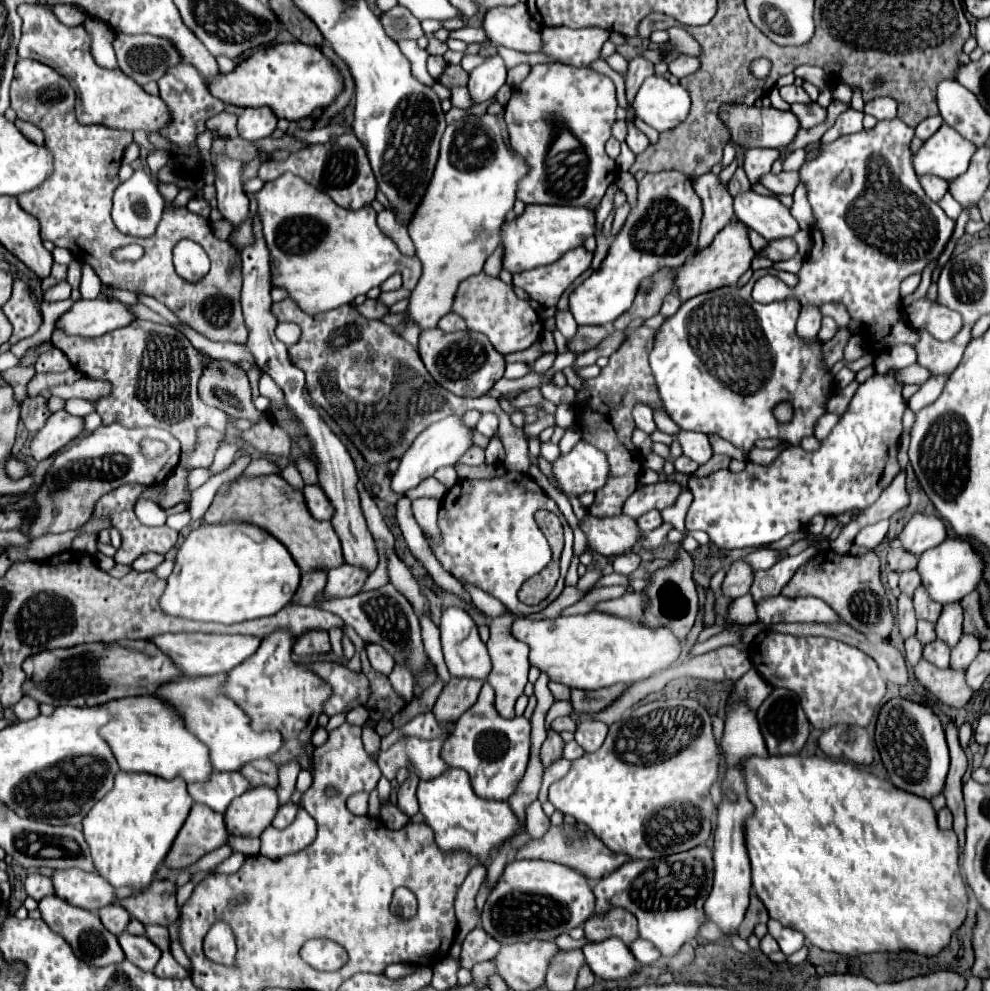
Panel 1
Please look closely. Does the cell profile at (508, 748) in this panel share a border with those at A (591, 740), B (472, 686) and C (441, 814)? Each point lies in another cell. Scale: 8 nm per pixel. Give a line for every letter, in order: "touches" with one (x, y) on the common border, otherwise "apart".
A: apart
B: touches (470, 707)
C: touches (473, 788)

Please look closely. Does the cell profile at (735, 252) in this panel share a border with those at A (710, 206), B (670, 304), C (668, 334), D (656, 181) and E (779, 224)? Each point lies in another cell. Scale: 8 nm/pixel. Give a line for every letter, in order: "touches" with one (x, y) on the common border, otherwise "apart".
A: touches (714, 236)
B: touches (678, 293)
C: touches (708, 291)
D: touches (686, 260)
E: touches (742, 222)

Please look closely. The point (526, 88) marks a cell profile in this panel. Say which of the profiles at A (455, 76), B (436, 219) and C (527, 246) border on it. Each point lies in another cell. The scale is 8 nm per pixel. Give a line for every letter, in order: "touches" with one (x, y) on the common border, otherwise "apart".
A: apart
B: touches (515, 155)
C: touches (561, 205)

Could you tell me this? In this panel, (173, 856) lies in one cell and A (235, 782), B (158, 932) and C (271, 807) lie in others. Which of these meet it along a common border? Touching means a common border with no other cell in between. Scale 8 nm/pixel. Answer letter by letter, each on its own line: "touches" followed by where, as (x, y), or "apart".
A: touches (208, 807)
B: apart
C: touches (224, 824)

